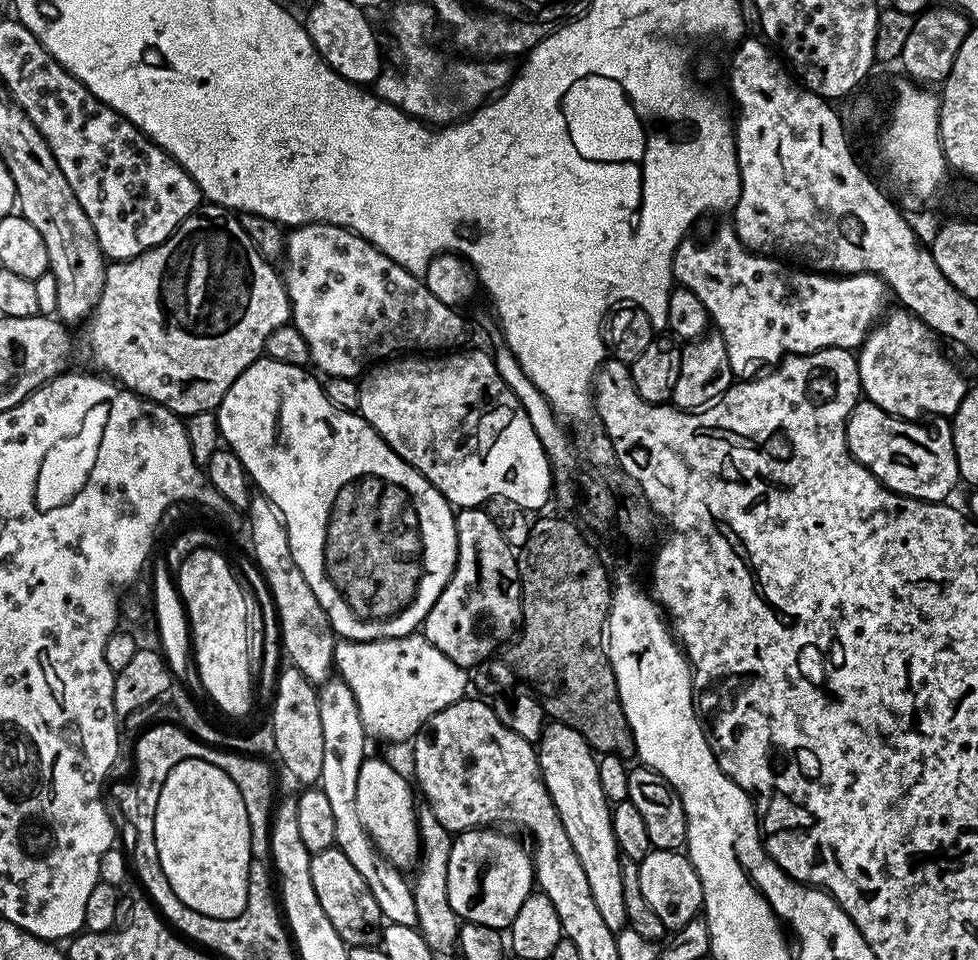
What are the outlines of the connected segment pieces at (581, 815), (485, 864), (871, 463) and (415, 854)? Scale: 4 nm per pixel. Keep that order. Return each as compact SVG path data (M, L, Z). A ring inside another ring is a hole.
M548 722L544 725L544 733L540 735L536 758L540 763L540 772L544 775L546 790L554 802L554 810L558 810L562 827L574 845L574 854L578 854L578 862L582 862L582 871L590 882L590 895L606 926L619 934L628 922L626 902L622 899L621 854L612 829L612 809L599 781L597 753L592 751L578 730L570 730L570 726L565 724Z
M492 826L471 828L453 839L448 863L448 893L450 906L461 921L478 926L490 926L497 930L511 929L518 910L522 910L522 902L526 902L526 898L534 891L534 873L529 849L524 849L514 837L507 836L504 832L507 831L497 830Z
M861 398L856 401L844 433L850 455L892 492L915 500L944 502L961 483L949 417L937 416L927 422L904 420Z
M366 758L362 770L358 770L358 818L362 818L362 826L376 843L377 850L401 870L411 869L420 859L420 828L416 824L418 803L412 797L410 780L409 784L394 765L384 760Z

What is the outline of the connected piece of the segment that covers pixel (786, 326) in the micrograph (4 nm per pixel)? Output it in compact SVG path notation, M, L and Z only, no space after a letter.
M731 226L718 229L709 238L708 244L701 248L696 248L692 238L681 240L672 259L672 274L679 287L694 290L702 306L706 306L709 321L726 342L730 370L737 381L761 375L765 369L779 364L786 356L801 356L823 348L859 349L868 333L885 315L890 301L890 289L881 276L870 272L837 276L805 270L776 256L761 256L758 252L751 252Z

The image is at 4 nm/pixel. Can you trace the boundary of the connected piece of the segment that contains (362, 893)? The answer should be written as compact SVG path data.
M333 846L312 853L310 882L314 882L314 894L318 894L318 902L326 913L326 918L330 918L330 926L338 930L345 944L370 944L377 939L382 924L378 902L374 902L374 894L370 894L366 878L362 878L362 874L354 870L350 858L346 858L340 848Z

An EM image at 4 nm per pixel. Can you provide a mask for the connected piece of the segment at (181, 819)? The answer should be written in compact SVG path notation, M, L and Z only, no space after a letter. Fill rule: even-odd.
M198 758L180 760L178 766L166 774L166 782L162 782L162 794L158 798L152 829L162 874L166 874L170 890L178 894L180 901L190 910L198 910L198 914L208 917L212 922L238 918L247 902L249 834L246 806L240 804L238 786L230 782L230 777L218 770L218 766Z

